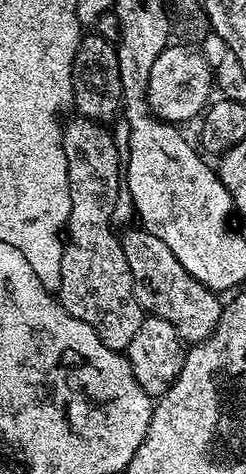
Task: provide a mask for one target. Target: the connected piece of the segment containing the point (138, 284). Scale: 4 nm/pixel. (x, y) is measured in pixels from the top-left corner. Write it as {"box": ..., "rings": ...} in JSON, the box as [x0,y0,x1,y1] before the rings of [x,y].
{"box":[121,227,224,343],"rings":[[[142,227],[131,229],[121,237],[121,244],[125,251],[125,259],[129,263],[129,275],[133,275],[133,291],[144,314],[160,317],[173,327],[177,327],[180,337],[184,342],[194,343],[203,341],[219,323],[219,317],[223,313],[224,306],[219,305],[216,290],[207,289],[181,263],[177,263],[177,257],[157,235],[147,232]]]}

